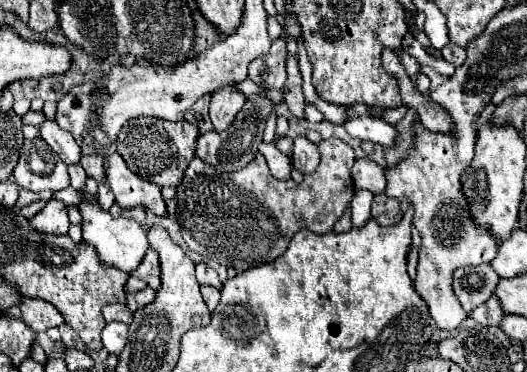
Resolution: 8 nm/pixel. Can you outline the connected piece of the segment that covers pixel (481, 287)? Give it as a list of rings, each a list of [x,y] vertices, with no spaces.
[[[490,264],[458,268],[452,278],[452,290],[466,312],[486,302],[494,294],[496,284],[498,274]]]

